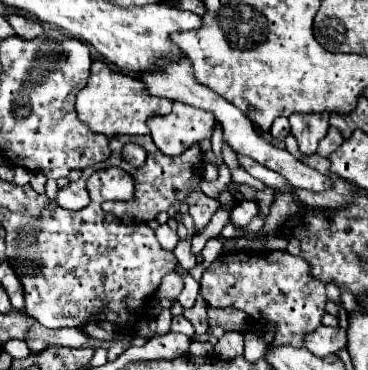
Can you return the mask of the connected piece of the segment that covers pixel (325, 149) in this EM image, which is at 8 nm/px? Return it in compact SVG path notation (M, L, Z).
M328 128L328 132L326 132L326 136L320 140L320 144L318 144L318 154L320 156L324 156L324 158L328 158L328 154L332 154L340 144L344 142L344 138L342 138L342 134L336 130L336 128Z

